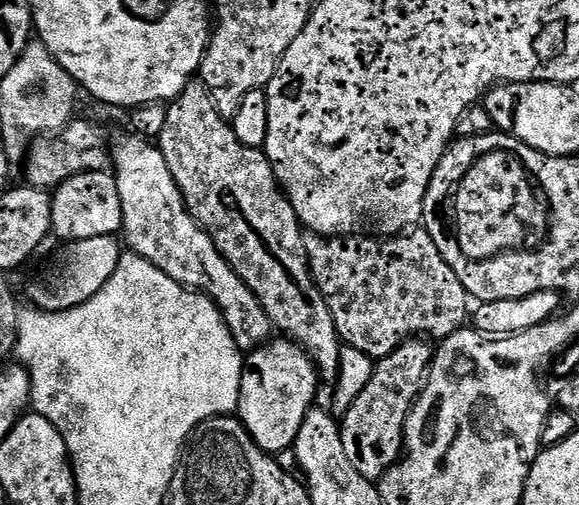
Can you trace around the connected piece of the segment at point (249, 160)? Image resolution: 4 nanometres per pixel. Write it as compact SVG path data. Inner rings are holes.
M190 82L187 89L168 103L167 107L159 149L167 160L167 168L183 196L189 214L205 229L207 236L211 236L215 248L219 248L227 264L231 264L239 280L251 288L274 327L278 331L282 330L286 339L296 342L308 354L317 368L320 381L335 383L340 374L340 350L343 343L337 334L335 320L331 320L331 312L309 272L303 226L297 220L293 205L285 197L285 191L278 186L269 159L260 149L243 145L235 136L232 125L215 117L204 82Z

